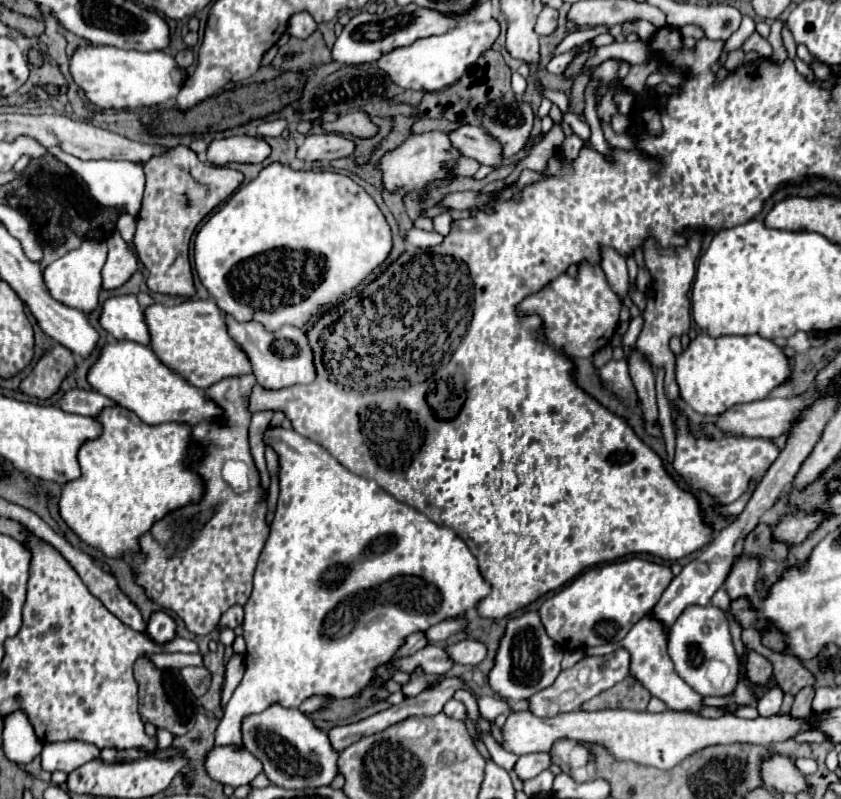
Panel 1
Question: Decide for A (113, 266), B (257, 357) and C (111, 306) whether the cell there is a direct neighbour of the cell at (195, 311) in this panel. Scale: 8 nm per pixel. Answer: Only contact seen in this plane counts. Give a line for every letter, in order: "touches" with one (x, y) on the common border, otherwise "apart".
A: apart
B: touches (235, 344)
C: touches (146, 326)

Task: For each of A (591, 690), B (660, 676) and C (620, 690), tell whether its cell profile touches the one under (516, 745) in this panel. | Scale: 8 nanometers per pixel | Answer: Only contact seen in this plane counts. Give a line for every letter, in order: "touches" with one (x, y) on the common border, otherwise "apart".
A: touches (552, 715)
B: touches (683, 710)
C: touches (613, 708)

